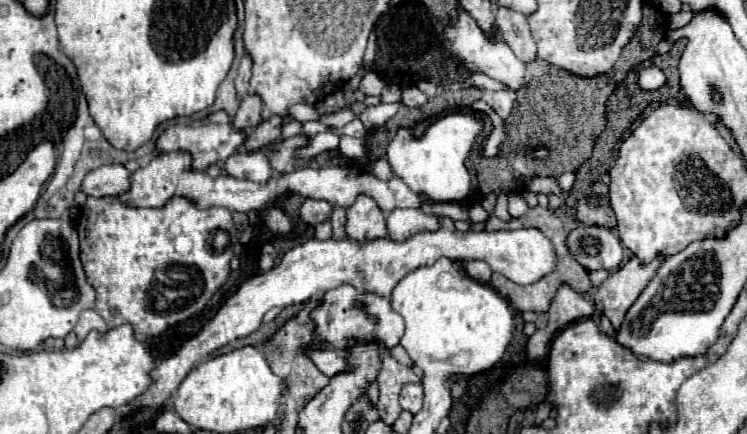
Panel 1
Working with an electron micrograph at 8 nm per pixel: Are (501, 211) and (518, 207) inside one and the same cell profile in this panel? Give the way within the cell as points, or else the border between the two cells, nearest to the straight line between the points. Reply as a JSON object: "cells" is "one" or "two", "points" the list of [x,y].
{"cells":"two","points":[[511,193],[508,204],[509,213],[511,214],[511,217]]}

